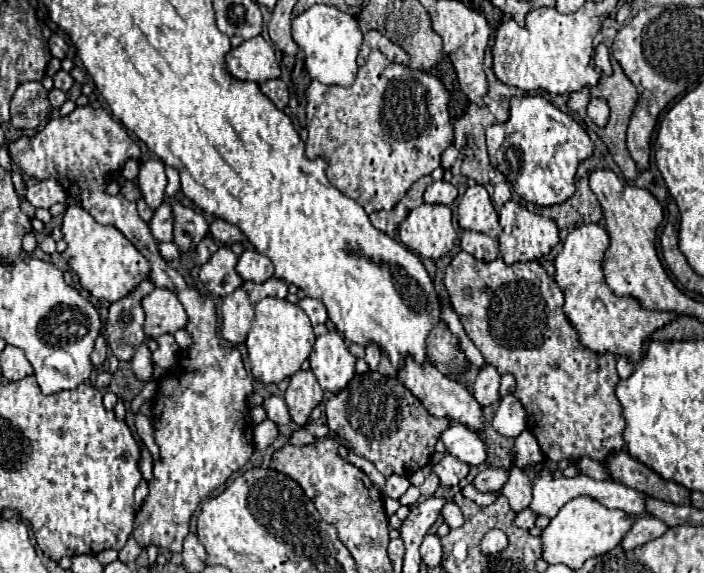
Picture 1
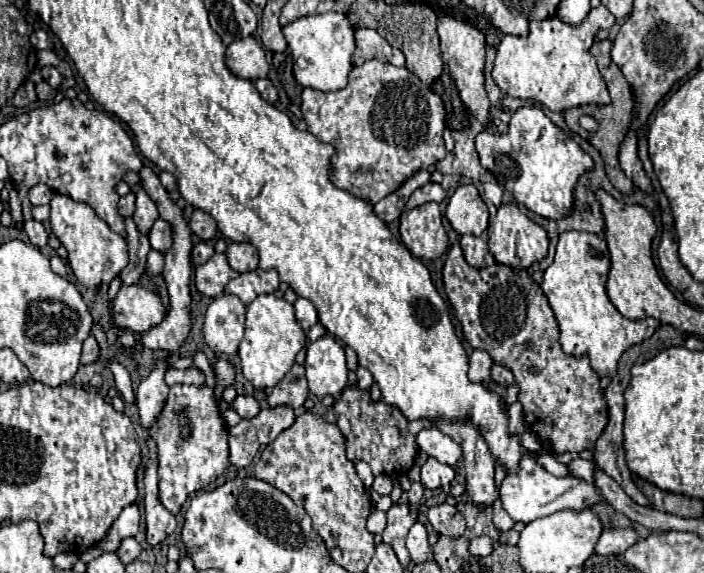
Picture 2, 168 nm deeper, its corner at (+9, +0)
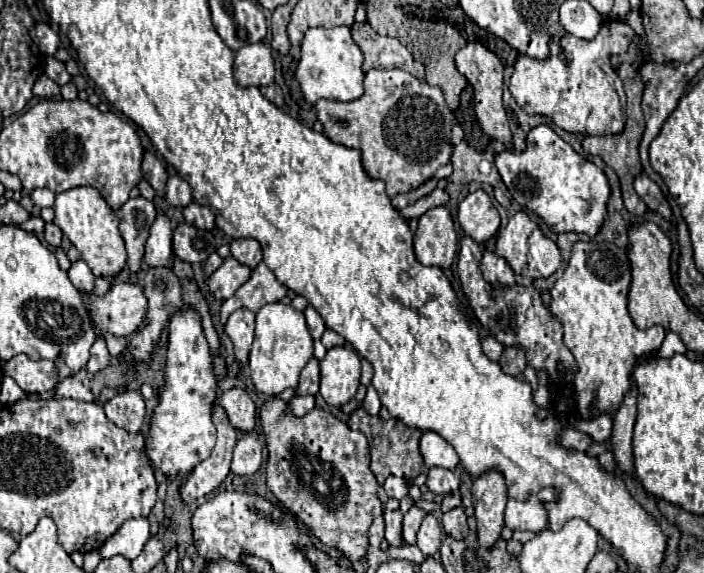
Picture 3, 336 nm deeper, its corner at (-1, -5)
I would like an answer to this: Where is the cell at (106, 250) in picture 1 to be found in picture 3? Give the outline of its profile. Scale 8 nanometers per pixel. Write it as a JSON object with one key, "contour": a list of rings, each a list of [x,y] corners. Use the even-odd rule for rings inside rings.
{"contour":[[[73,187],[55,195],[55,219],[53,223],[69,237],[69,241],[81,251],[81,259],[91,267],[95,277],[115,277],[127,265],[125,241],[117,229],[119,217],[105,203],[95,187]]]}

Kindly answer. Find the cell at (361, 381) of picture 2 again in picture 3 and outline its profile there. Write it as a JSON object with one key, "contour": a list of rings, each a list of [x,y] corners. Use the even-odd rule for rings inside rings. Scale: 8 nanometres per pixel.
{"contour":[[[373,385],[367,387],[367,397],[363,399],[363,409],[369,413],[369,415],[377,415],[379,409],[381,409],[381,403],[379,403],[379,395],[377,391],[373,389]]]}

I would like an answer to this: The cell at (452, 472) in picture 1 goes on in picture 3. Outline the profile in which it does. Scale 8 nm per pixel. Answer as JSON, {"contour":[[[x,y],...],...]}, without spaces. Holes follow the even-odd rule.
{"contour":[[[431,467],[427,475],[427,483],[431,493],[437,495],[449,495],[459,489],[459,479],[453,475],[453,471],[443,469],[443,467]]]}

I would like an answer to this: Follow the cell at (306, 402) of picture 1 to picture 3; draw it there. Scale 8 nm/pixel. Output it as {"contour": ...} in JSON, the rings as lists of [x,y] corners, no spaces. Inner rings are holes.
{"contour":[[[313,357],[301,371],[297,393],[299,395],[315,395],[317,391],[319,391],[319,361]]]}

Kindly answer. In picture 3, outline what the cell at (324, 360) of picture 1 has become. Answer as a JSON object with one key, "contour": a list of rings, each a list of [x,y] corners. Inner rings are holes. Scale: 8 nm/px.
{"contour":[[[333,347],[321,361],[321,395],[331,407],[349,403],[359,387],[361,363],[351,347]]]}

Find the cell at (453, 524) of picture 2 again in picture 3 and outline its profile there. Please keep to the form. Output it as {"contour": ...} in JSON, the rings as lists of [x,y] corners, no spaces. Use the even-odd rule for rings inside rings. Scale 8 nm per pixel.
{"contour":[[[455,507],[447,513],[443,513],[443,527],[447,531],[447,535],[459,539],[463,537],[463,533],[467,533],[467,517],[463,507]]]}

